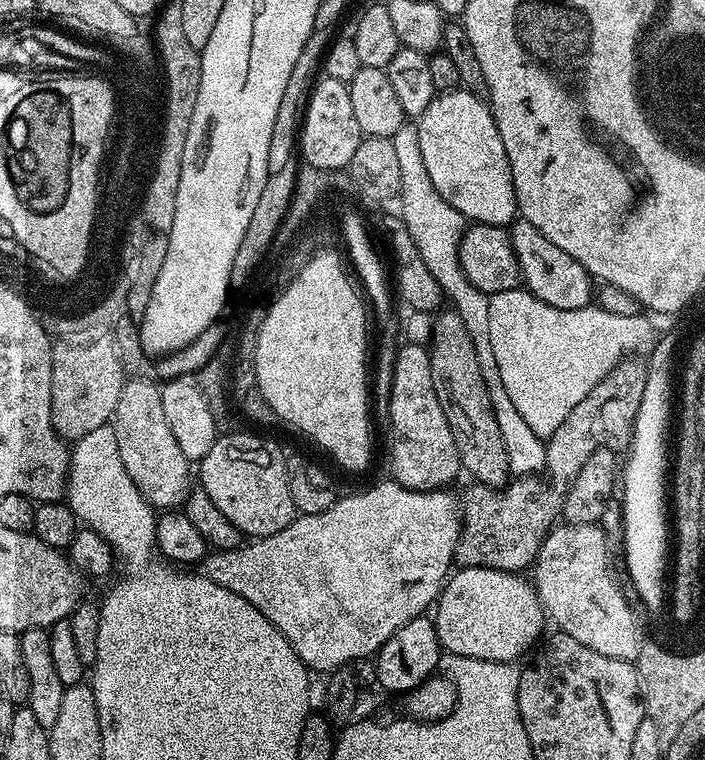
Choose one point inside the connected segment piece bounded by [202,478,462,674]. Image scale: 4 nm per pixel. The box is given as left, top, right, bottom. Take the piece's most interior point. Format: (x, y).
(338, 584)

